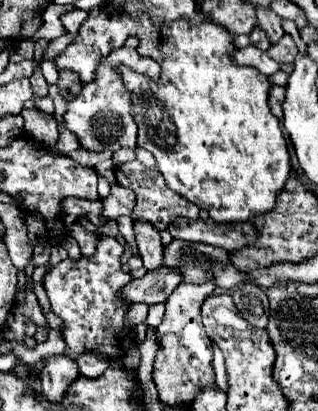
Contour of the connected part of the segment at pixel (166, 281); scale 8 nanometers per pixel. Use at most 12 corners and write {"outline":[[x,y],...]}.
{"outline":[[161,266],[121,290],[121,302],[165,302],[181,274]]}

